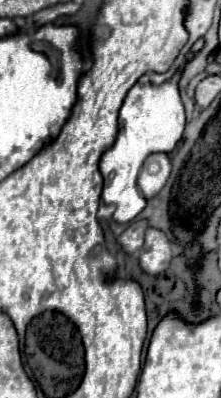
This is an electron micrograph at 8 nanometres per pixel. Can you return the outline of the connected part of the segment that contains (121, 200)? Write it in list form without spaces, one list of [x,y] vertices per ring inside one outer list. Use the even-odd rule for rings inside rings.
[[[183,67],[165,83],[151,85],[151,83],[137,83],[125,97],[123,107],[119,111],[119,135],[113,147],[107,149],[101,157],[101,175],[103,175],[103,195],[101,199],[107,205],[115,207],[113,219],[117,223],[133,221],[145,209],[145,197],[137,189],[137,175],[143,161],[151,153],[171,153],[173,147],[183,137],[185,129],[185,109],[179,95],[179,77]]]

